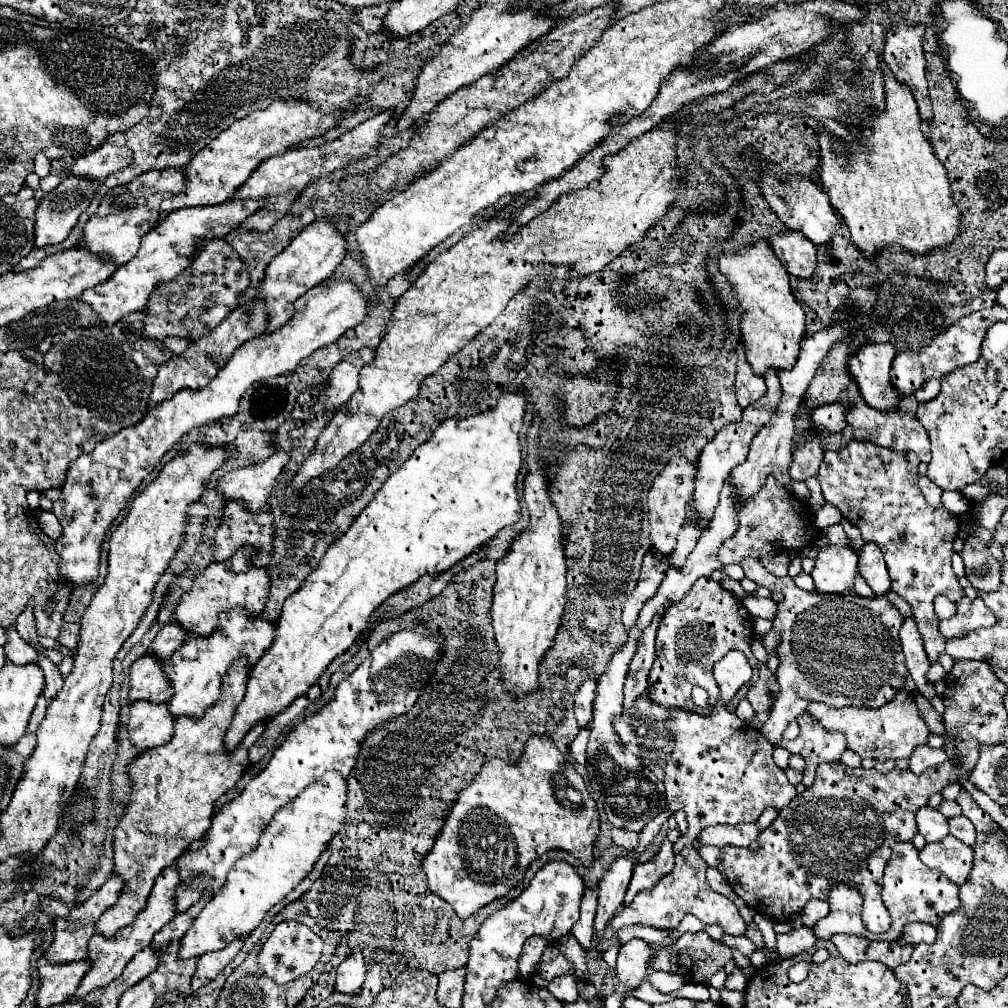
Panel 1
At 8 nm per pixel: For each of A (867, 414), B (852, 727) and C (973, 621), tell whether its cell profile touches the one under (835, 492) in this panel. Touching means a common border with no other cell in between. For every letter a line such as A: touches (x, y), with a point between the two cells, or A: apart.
A: touches (888, 448)
B: apart
C: touches (940, 631)

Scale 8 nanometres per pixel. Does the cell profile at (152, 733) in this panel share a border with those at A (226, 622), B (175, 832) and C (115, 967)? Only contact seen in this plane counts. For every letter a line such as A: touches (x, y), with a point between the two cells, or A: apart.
A: touches (170, 711)
B: touches (164, 743)
C: apart

